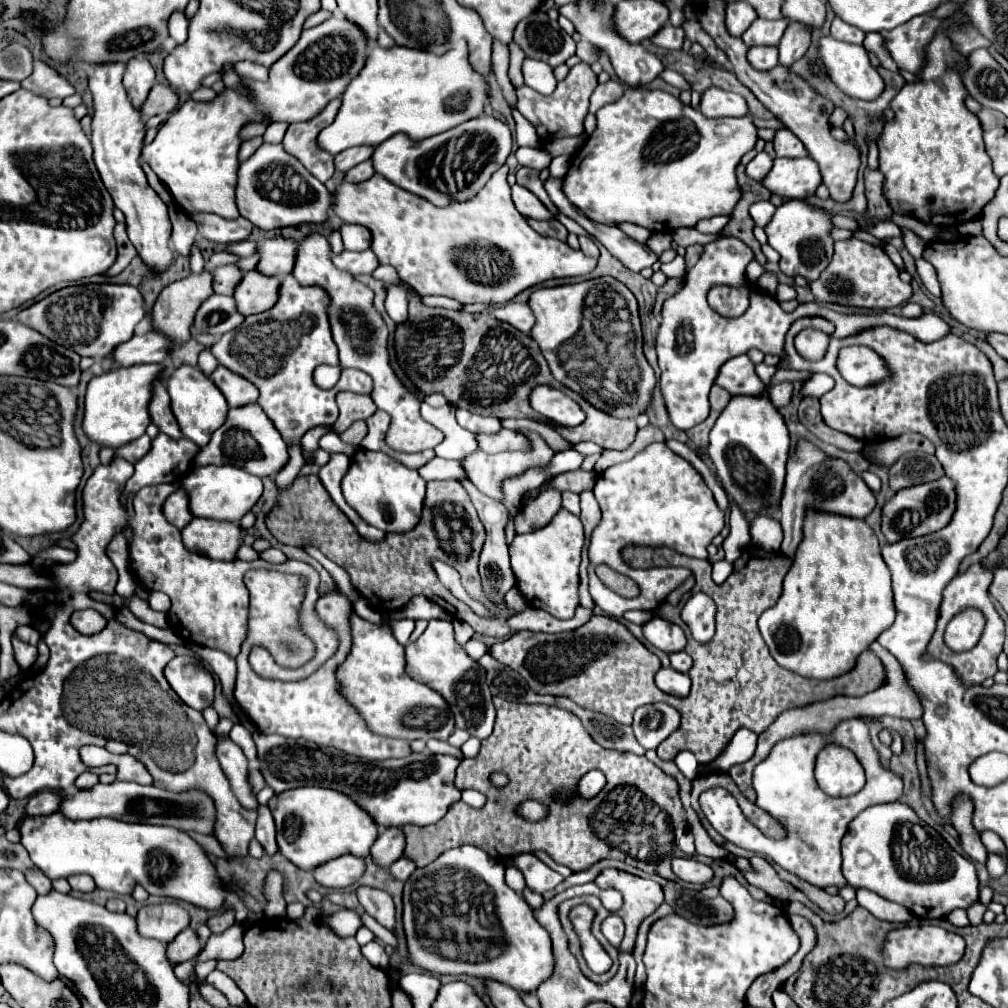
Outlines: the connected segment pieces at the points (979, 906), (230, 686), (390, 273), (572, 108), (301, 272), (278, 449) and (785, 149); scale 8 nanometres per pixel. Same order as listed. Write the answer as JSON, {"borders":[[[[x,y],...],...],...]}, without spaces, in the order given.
{"borders":[[[[976,902],[971,905],[967,910],[967,916],[971,925],[979,925],[983,923],[983,915],[986,912],[987,907],[980,902]]],[[[197,647],[197,653],[195,653],[205,665],[211,667],[211,671],[219,677],[221,681],[221,689],[223,689],[223,697],[229,701],[231,709],[235,715],[237,709],[233,705],[235,697],[233,697],[233,689],[235,689],[235,659],[231,659],[229,655],[221,653],[221,651],[213,651],[213,649],[205,649],[205,647]]],[[[389,265],[377,267],[377,269],[371,273],[371,277],[373,277],[373,279],[379,279],[379,281],[383,281],[383,283],[389,283],[389,285],[403,285],[403,287],[405,287],[405,283],[399,279],[397,271],[395,271],[393,267],[389,267]]],[[[579,63],[569,71],[569,75],[561,83],[557,83],[557,89],[547,97],[529,87],[517,89],[517,97],[519,97],[517,109],[527,121],[531,121],[531,125],[535,125],[537,135],[547,137],[544,139],[546,142],[550,142],[555,137],[577,137],[583,135],[583,119],[587,115],[589,97],[595,87],[597,87],[597,75],[593,73],[591,65]]],[[[311,233],[303,241],[297,243],[297,257],[293,275],[301,285],[321,285],[331,295],[331,307],[329,307],[329,319],[331,319],[331,331],[333,339],[339,347],[339,361],[343,367],[355,367],[365,371],[373,379],[373,391],[371,399],[375,405],[389,413],[391,427],[387,431],[387,445],[405,451],[405,453],[417,453],[425,449],[435,449],[443,441],[443,433],[435,427],[431,427],[427,421],[419,417],[419,397],[405,389],[393,369],[389,367],[389,355],[387,355],[387,339],[389,331],[383,323],[381,315],[373,309],[373,291],[359,281],[355,281],[345,271],[335,269],[331,263],[331,247],[327,239],[319,233]]],[[[257,403],[229,409],[227,421],[219,427],[209,445],[205,445],[195,457],[195,465],[235,465],[257,477],[271,477],[287,463],[287,443],[279,437],[273,421],[259,409]]],[[[789,129],[777,131],[775,139],[773,139],[773,145],[775,145],[777,157],[791,157],[791,159],[807,157],[807,151],[803,149],[803,143]]]]}

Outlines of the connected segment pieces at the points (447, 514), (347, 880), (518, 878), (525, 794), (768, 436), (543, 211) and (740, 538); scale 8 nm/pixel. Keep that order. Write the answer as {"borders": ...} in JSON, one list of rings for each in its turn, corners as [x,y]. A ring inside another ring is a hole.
{"borders":[[[[303,475],[295,477],[295,481],[287,489],[277,491],[277,505],[267,513],[265,525],[271,531],[275,539],[287,545],[313,545],[317,547],[325,557],[329,557],[333,563],[343,567],[351,575],[353,587],[359,591],[361,597],[367,597],[371,605],[379,605],[381,611],[395,611],[403,609],[407,601],[415,595],[425,595],[427,597],[427,583],[433,583],[433,601],[437,593],[437,601],[443,609],[447,609],[449,615],[469,623],[475,633],[479,635],[489,635],[489,637],[505,637],[511,633],[503,613],[493,607],[493,603],[485,597],[481,591],[479,583],[479,553],[485,541],[485,529],[477,517],[477,511],[465,491],[465,487],[459,481],[429,481],[427,483],[427,497],[423,503],[423,515],[421,521],[417,523],[415,529],[407,533],[389,533],[385,541],[381,543],[369,543],[359,533],[355,531],[353,523],[339,511],[339,507],[331,501],[329,493],[323,489],[323,483],[319,481],[317,475]],[[431,559],[445,561],[453,565],[465,583],[465,589],[471,597],[477,601],[483,601],[495,617],[479,617],[477,613],[471,613],[471,619],[463,611],[463,603],[437,581],[435,571],[431,569]],[[425,585],[425,589],[423,589]]],[[[343,855],[343,857],[337,857],[337,859],[321,865],[319,869],[315,869],[313,877],[321,887],[341,889],[341,887],[349,887],[349,885],[357,883],[359,877],[363,875],[363,871],[365,871],[363,859],[353,857],[353,855]]],[[[507,867],[507,871],[505,871],[505,879],[507,879],[507,885],[515,891],[515,893],[523,893],[523,889],[525,889],[525,881],[523,881],[523,875],[521,875],[521,871],[519,869],[515,869],[515,867]]],[[[493,697],[493,705],[497,709],[495,729],[493,733],[481,741],[481,751],[477,757],[463,759],[457,767],[455,787],[457,789],[477,789],[487,797],[487,803],[481,809],[469,807],[463,801],[457,801],[451,805],[447,815],[427,827],[403,827],[405,833],[405,853],[403,857],[415,861],[417,867],[427,867],[433,863],[443,851],[459,845],[475,845],[483,849],[493,859],[505,859],[513,857],[517,853],[537,853],[545,851],[551,855],[551,859],[559,865],[565,865],[569,869],[587,869],[599,859],[623,859],[629,865],[635,865],[639,869],[645,869],[647,873],[657,873],[666,879],[679,882],[679,878],[672,872],[671,859],[679,853],[677,841],[681,837],[681,831],[685,831],[685,811],[679,801],[679,787],[677,781],[669,775],[665,775],[659,767],[655,767],[647,757],[639,757],[630,752],[611,751],[595,743],[581,721],[561,709],[551,705],[521,705],[521,703],[509,703],[501,697]],[[599,769],[605,773],[607,783],[601,789],[599,795],[593,799],[583,799],[577,795],[577,783],[583,773]],[[499,771],[509,777],[509,783],[503,787],[495,787],[491,783],[491,775]],[[529,799],[535,799],[543,803],[549,811],[547,817],[541,821],[527,821],[517,813],[517,807]],[[663,809],[673,809],[669,815]]],[[[777,369],[771,383],[763,389],[761,397],[731,397],[709,433],[707,453],[717,467],[729,501],[735,501],[747,513],[747,517],[755,515],[767,505],[775,505],[781,499],[785,481],[785,463],[789,457],[789,429],[779,409],[771,403],[769,389],[781,381],[803,381],[809,375],[811,373]]],[[[513,185],[511,189],[513,189],[513,203],[515,203],[515,207],[519,209],[521,215],[541,219],[541,221],[555,219],[555,215],[529,189],[525,189],[521,185]]],[[[731,505],[729,527],[731,527],[731,533],[723,541],[723,549],[725,549],[725,559],[733,563],[741,555],[741,551],[751,543],[749,521],[747,517],[743,517],[743,511],[737,505]]]]}

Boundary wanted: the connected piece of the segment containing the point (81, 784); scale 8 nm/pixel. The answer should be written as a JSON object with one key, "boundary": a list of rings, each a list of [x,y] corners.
{"boundary":[[[85,771],[85,773],[81,773],[81,775],[77,777],[75,787],[77,787],[77,789],[89,789],[89,787],[93,787],[93,785],[97,785],[97,783],[99,783],[99,777],[97,777],[95,773],[91,773],[91,771]]]}

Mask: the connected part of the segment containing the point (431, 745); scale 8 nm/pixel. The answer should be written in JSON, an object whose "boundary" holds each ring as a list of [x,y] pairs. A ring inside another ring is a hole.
{"boundary":[[[429,739],[429,741],[427,741],[427,749],[429,749],[431,753],[449,753],[449,755],[455,755],[455,757],[463,759],[463,753],[461,753],[457,747],[451,747],[447,741]]]}

